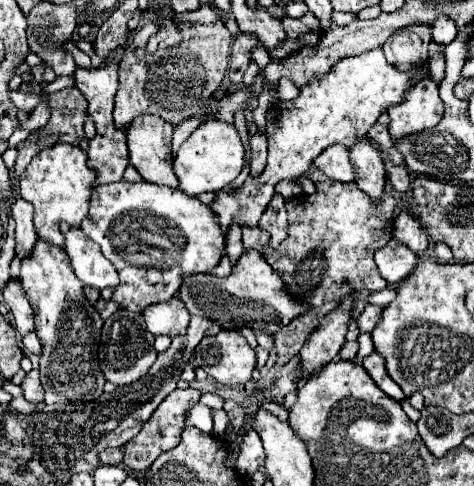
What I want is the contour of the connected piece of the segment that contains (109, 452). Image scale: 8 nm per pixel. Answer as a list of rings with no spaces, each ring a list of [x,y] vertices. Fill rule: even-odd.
[[[107,448],[99,453],[102,465],[117,465],[122,462],[122,448]]]

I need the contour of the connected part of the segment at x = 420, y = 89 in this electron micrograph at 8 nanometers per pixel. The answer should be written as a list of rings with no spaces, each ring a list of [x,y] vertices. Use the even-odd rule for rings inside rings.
[[[420,80],[406,94],[406,100],[400,106],[392,106],[388,114],[392,140],[434,128],[444,116],[444,102],[438,96],[438,86],[432,80]]]

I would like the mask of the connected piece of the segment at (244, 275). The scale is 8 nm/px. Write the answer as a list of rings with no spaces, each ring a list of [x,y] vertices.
[[[256,250],[244,252],[228,278],[216,278],[208,274],[188,276],[180,286],[178,298],[186,304],[190,314],[206,316],[220,324],[244,324],[256,332],[260,330],[266,334],[276,334],[280,328],[284,328],[296,316],[308,310],[304,308],[304,304],[296,304],[296,300],[288,296],[288,290],[284,288],[280,274],[272,270],[272,266]]]

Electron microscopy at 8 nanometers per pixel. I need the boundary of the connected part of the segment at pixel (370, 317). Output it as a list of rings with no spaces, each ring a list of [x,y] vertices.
[[[368,304],[366,308],[364,308],[364,312],[356,318],[358,330],[360,330],[360,332],[372,332],[372,328],[378,324],[378,320],[381,318],[382,308],[382,306]]]

